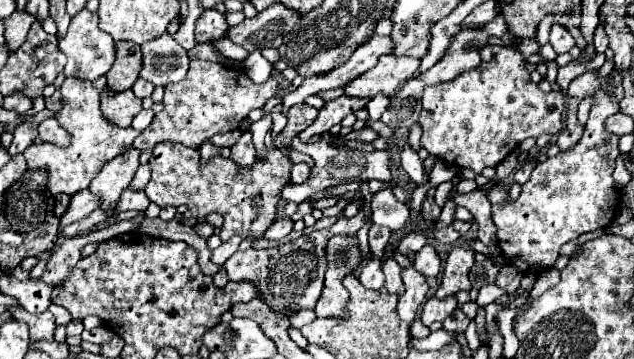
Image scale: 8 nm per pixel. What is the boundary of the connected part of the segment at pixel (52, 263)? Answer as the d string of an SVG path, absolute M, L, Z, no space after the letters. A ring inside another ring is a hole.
M117 221L113 225L109 225L109 229L99 229L99 231L93 231L93 233L85 233L85 235L77 235L77 237L71 237L71 239L65 239L49 257L47 261L47 269L45 273L41 275L41 281L47 281L47 285L61 285L67 275L75 269L77 261L81 259L81 249L87 245L87 243L93 243L93 241L107 241L111 237L117 237L117 235L123 235L123 233L129 233L133 229L137 229L139 225L135 225L133 221Z

